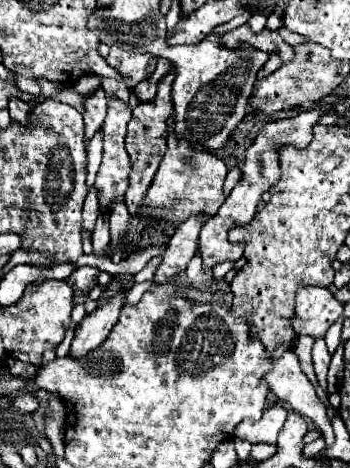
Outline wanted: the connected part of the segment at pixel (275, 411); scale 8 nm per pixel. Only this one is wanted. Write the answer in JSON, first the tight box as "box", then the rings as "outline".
{"box":[235,404,287,444],"outline":[[[277,404],[271,406],[263,412],[261,420],[251,422],[251,420],[243,420],[237,428],[235,428],[235,436],[249,440],[251,444],[261,444],[261,442],[269,442],[275,444],[277,442],[277,434],[281,432],[283,424],[287,418],[287,410]]]}

